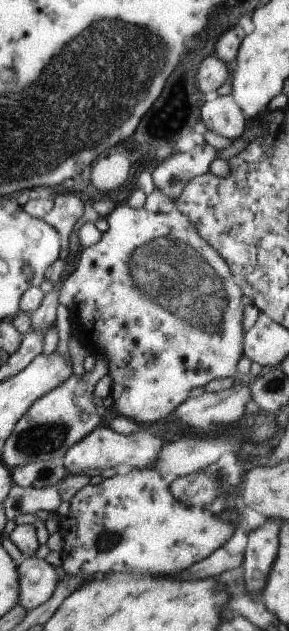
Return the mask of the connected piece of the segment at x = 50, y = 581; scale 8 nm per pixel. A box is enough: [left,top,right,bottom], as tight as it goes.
[17,557,59,610]

